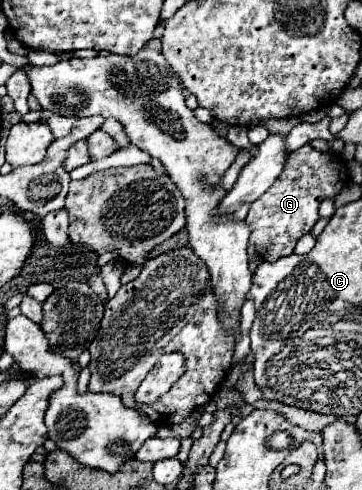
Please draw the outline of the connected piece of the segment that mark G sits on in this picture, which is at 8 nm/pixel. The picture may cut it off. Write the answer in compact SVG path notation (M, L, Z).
M303 145L289 155L289 163L281 177L271 185L257 201L251 203L247 225L251 227L251 245L265 261L277 261L293 253L295 243L313 229L319 219L319 203L327 197L335 197L345 181L345 161L329 151L317 151L311 145Z

